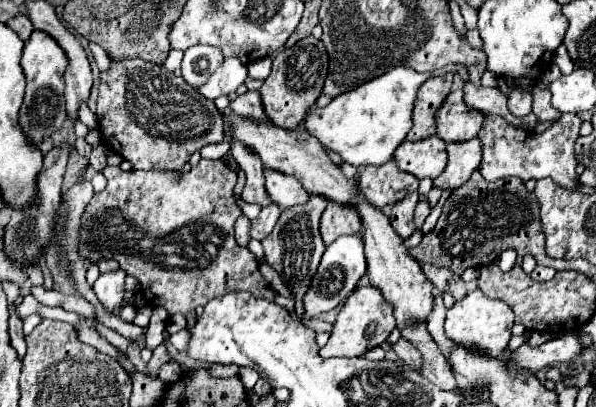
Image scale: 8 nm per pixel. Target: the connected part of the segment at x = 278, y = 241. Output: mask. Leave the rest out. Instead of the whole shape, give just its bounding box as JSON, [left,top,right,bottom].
[261,195,327,315]

